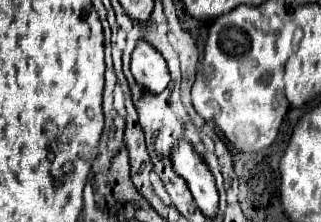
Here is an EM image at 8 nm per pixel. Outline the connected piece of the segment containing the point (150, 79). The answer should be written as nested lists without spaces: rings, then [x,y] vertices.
[[[140,43],[134,49],[132,75],[136,83],[152,95],[160,95],[170,83],[170,73],[164,57],[148,43]]]

